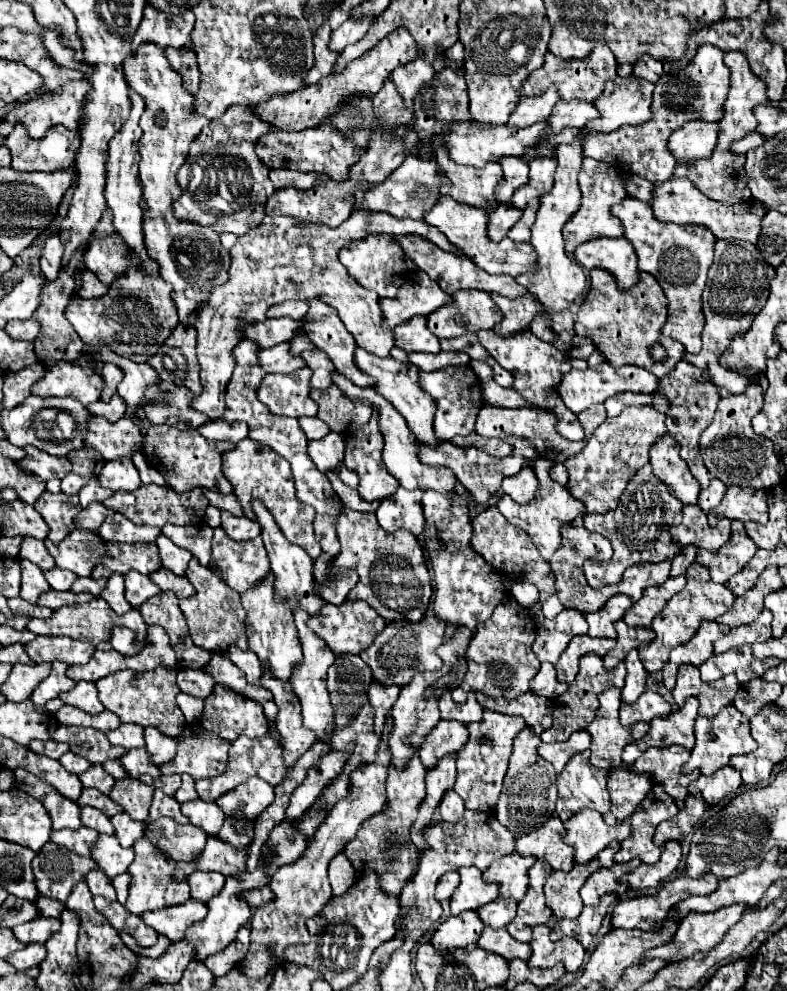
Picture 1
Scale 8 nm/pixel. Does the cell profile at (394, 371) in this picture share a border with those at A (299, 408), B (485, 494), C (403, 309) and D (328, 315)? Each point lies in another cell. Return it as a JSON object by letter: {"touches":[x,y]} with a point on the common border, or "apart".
{"A":"apart","B":{"touches":[431,447]},"C":"apart","D":{"touches":[362,370]}}

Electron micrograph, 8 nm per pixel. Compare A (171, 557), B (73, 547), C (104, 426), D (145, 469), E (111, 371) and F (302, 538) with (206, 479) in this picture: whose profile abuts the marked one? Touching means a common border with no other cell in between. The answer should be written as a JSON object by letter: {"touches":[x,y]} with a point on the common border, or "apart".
{"A":"apart","B":"apart","C":{"touches":[143,443]},"D":{"touches":[154,467]},"E":"apart","F":{"touches":[222,471]}}

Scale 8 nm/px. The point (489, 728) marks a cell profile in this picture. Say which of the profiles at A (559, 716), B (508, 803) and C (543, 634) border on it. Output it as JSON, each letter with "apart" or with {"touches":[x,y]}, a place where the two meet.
{"A":"apart","B":{"touches":[506,770]},"C":"apart"}

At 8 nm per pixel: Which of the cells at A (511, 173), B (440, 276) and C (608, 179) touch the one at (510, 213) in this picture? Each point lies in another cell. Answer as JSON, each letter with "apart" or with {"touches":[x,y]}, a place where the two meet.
{"A":{"touches":[503,202]},"B":"apart","C":"apart"}

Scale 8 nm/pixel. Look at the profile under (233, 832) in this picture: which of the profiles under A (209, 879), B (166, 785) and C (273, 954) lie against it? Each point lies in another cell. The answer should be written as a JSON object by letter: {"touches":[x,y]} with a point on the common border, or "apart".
{"A":"apart","B":"apart","C":"apart"}

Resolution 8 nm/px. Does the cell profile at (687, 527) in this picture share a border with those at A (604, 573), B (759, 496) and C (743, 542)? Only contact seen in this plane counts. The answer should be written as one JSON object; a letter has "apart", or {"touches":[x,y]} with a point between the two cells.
{"A":{"touches":[674,527]},"B":{"touches":[719,521]},"C":{"touches":[722,547]}}

